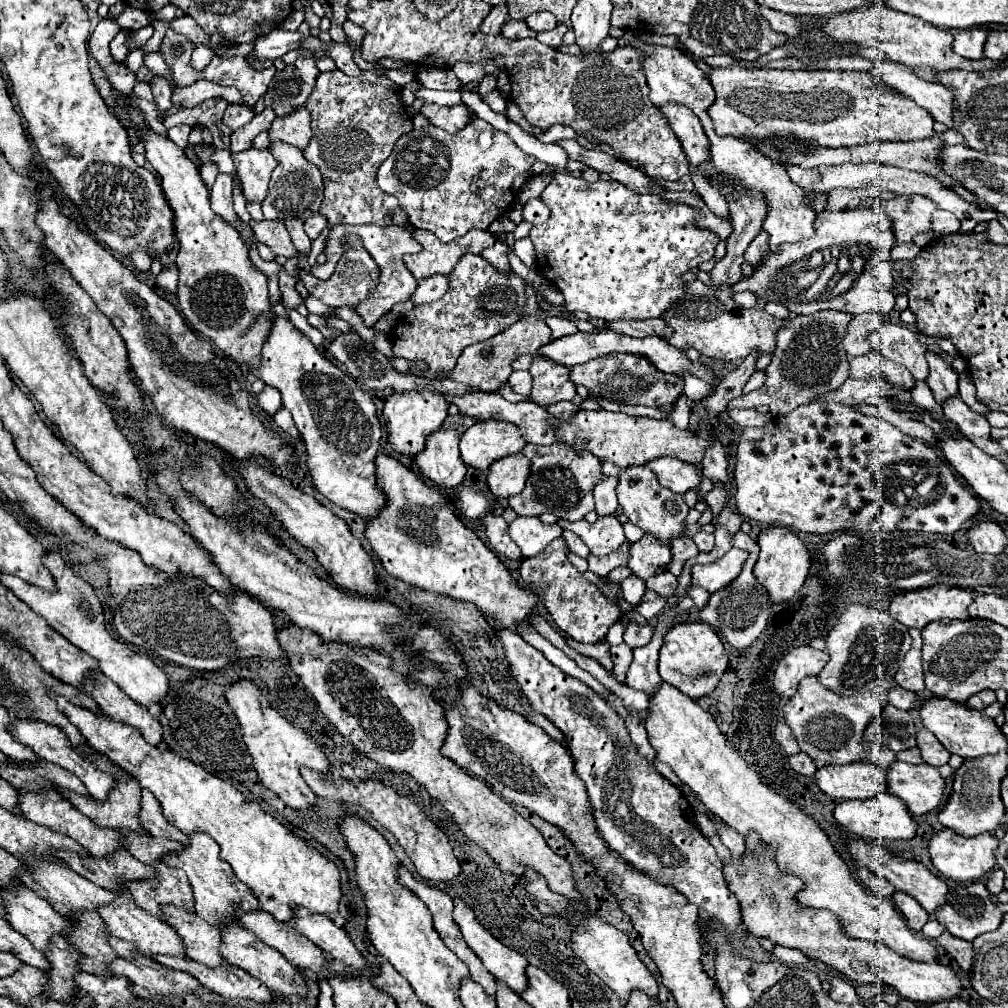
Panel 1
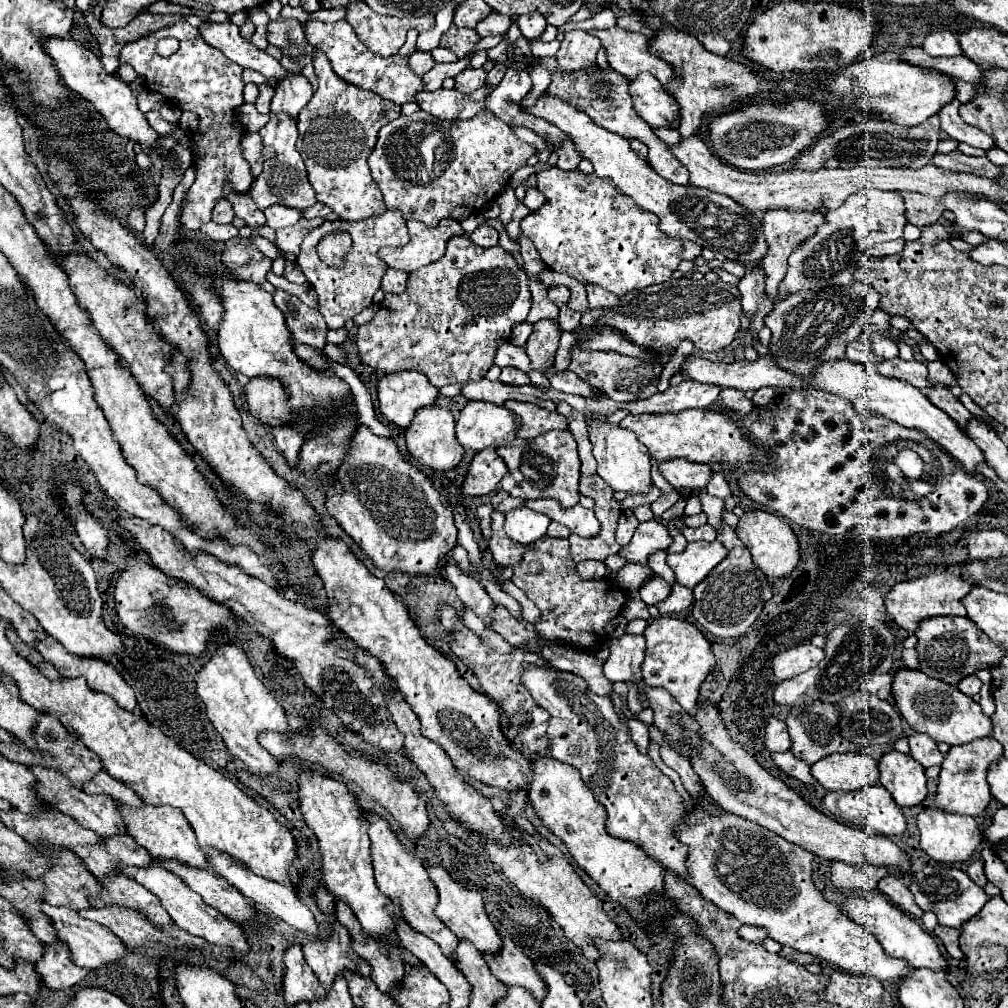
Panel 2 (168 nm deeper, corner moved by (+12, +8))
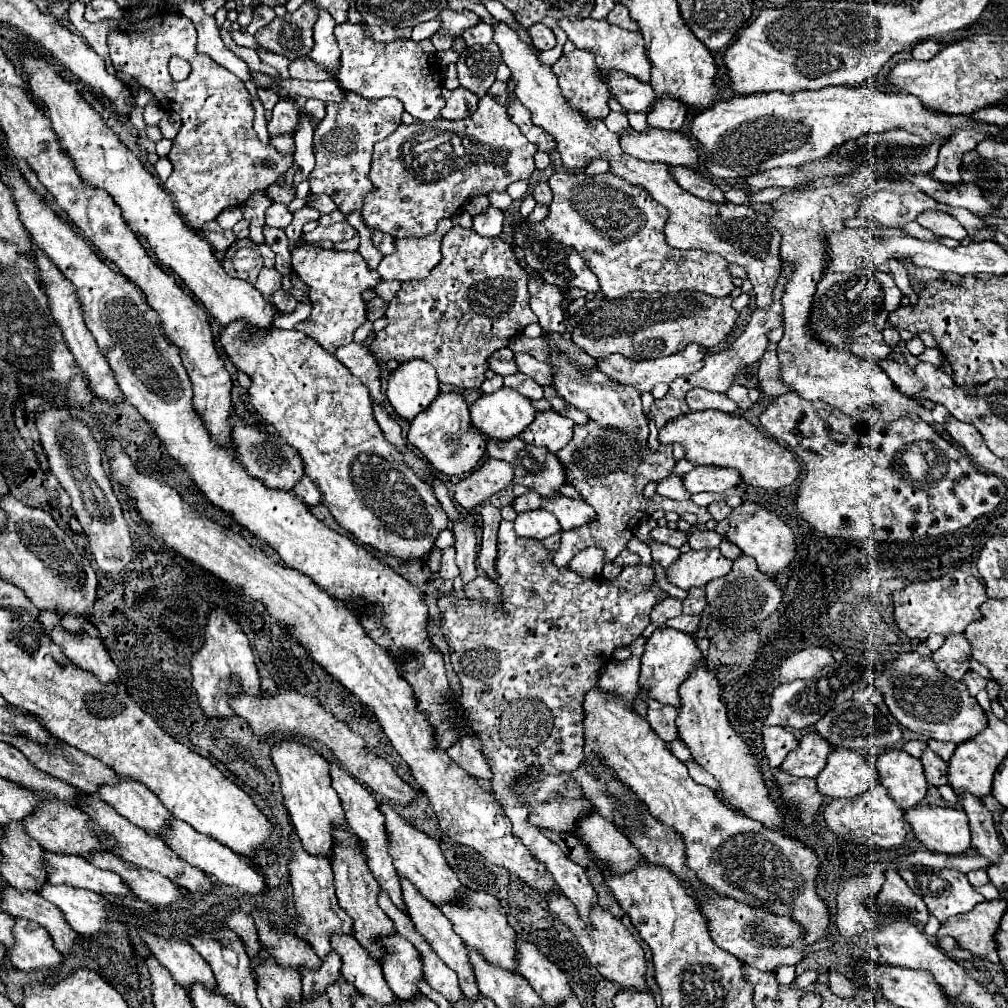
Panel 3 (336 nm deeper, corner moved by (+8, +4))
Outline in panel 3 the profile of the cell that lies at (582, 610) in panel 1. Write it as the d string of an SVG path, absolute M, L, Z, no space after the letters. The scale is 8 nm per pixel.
M501 522L499 542L497 542L497 560L495 584L501 588L501 598L497 604L483 604L479 600L441 596L441 632L445 634L451 648L451 666L461 682L459 704L467 712L471 724L471 734L481 740L481 752L487 756L491 766L491 788L495 798L503 806L505 814L513 822L515 836L529 848L529 852L547 866L563 894L577 908L579 918L589 924L589 912L597 904L597 894L589 884L583 868L571 862L557 844L547 840L539 828L527 824L529 804L519 796L513 784L539 766L547 774L563 774L579 768L583 754L583 696L597 686L599 670L611 660L611 654L619 646L631 646L635 638L643 634L649 626L651 610L657 602L667 598L657 586L655 598L655 576L651 566L635 564L625 566L619 578L615 580L587 580L575 576L569 568L555 568L551 564L551 552L535 538L521 538L513 530L513 522Z

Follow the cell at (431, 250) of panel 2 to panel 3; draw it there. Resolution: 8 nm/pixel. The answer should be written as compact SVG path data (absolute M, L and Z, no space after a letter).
M441 220L437 230L423 238L403 238L395 242L395 252L383 256L377 272L383 280L421 280L441 260L441 240L453 228L451 220Z

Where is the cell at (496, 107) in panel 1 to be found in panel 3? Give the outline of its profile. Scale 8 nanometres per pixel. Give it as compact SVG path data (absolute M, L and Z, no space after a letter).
M495 42L465 48L457 60L461 86L475 92L479 98L485 96L491 84L495 82L495 72L499 64L501 64L501 52Z

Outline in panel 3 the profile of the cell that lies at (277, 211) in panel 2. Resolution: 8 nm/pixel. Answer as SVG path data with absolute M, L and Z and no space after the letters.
M275 202L267 208L265 216L267 216L265 224L275 226L275 228L287 228L291 224L291 218L293 218L293 214L287 210L285 204L275 204Z

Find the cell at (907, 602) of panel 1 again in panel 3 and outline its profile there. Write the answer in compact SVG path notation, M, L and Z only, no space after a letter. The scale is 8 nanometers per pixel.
M949 572L937 580L909 584L893 593L894 617L897 626L913 640L927 640L929 634L963 634L967 624L981 620L979 606L987 600L985 584L967 572Z

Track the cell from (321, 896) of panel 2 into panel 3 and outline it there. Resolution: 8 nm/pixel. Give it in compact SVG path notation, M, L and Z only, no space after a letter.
M295 832L289 834L289 850L291 850L291 862L289 862L289 878L293 886L293 908L297 914L295 922L295 934L305 938L317 952L319 958L327 956L331 952L331 932L347 932L351 934L353 920L351 916L339 908L335 888L333 888L333 870L327 856L313 856L305 852Z

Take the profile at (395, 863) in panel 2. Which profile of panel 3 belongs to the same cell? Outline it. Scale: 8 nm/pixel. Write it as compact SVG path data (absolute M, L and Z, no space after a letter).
M329 762L329 772L331 772L331 786L335 788L335 792L341 798L341 806L345 812L345 820L351 826L351 830L355 832L355 836L365 844L365 858L367 858L367 866L371 870L371 874L375 876L375 880L379 882L379 886L391 896L391 900L395 902L395 906L403 908L401 902L401 888L399 888L399 876L395 872L393 860L387 852L387 832L385 832L385 824L383 824L383 814L379 812L379 804L373 798L373 794L363 788L353 776L349 776L343 768L339 768L335 762Z

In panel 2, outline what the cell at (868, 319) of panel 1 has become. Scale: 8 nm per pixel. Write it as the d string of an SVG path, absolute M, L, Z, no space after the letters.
M859 340L849 342L845 354L847 354L847 360L849 360L849 362L865 362L865 364L869 362L869 364L875 364L875 362L881 362L881 360L883 360L883 358L875 356L875 352L871 352L871 348L865 346L865 344L859 342Z

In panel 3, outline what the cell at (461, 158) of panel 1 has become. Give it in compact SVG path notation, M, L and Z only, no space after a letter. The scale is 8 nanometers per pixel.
M489 94L479 100L477 112L465 120L437 120L431 124L413 122L411 126L401 124L391 136L375 144L369 170L369 180L375 190L365 194L363 220L371 230L381 230L393 238L427 236L435 232L439 220L451 218L469 198L493 190L505 192L511 182L529 180L535 170L535 152L537 146L521 134L519 126L509 120L505 108Z

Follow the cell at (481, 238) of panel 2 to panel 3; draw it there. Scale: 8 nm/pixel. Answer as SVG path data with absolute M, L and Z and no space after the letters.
M489 206L483 214L473 216L473 230L479 236L487 236L487 238L499 236L501 234L501 226L503 226L503 212L499 208Z

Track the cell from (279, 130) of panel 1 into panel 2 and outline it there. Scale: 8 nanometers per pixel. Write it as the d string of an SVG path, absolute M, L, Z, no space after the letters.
M293 74L281 80L275 88L275 96L271 102L273 114L289 114L293 120L297 120L297 114L307 106L307 102L313 96L313 86L307 82L303 74Z

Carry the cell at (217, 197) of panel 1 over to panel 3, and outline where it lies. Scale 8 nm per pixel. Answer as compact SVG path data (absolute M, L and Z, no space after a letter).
M227 208L227 210L223 210L217 218L219 218L219 224L221 224L223 228L233 228L233 226L243 218L243 214L241 214L239 208Z

